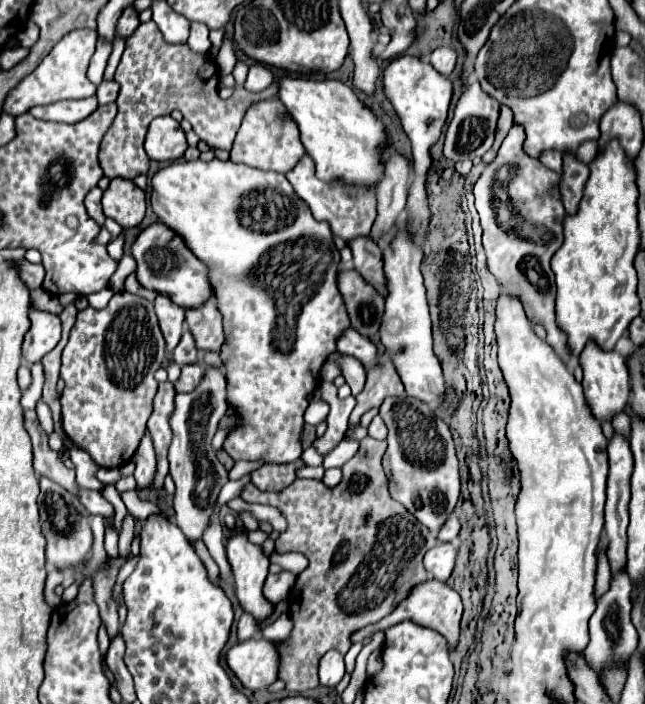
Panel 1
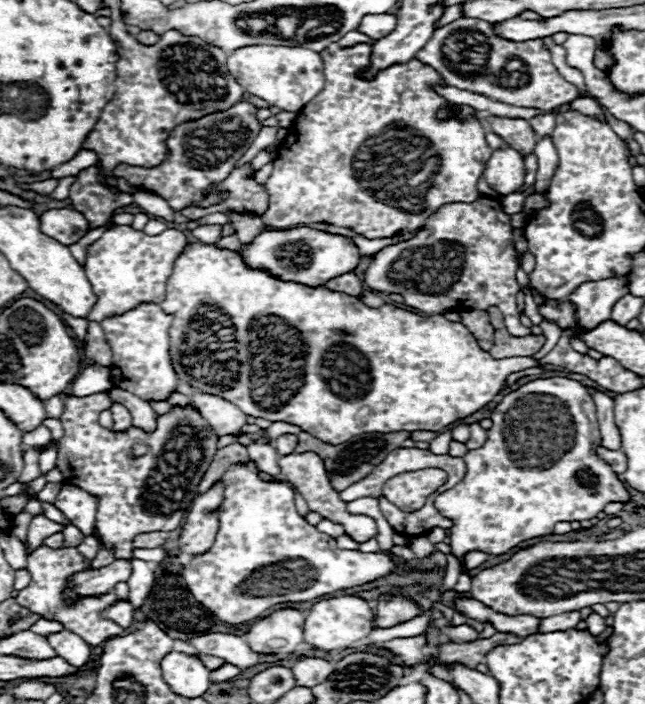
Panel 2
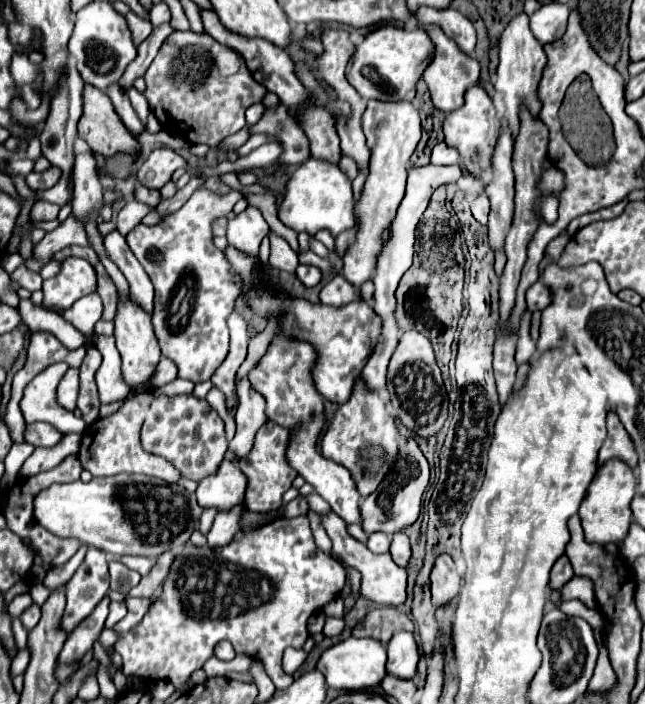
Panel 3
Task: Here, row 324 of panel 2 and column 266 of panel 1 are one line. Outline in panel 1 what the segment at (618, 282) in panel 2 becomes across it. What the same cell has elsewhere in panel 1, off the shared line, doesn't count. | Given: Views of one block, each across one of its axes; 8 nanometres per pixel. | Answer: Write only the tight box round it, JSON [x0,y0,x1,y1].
[264,570,296,604]

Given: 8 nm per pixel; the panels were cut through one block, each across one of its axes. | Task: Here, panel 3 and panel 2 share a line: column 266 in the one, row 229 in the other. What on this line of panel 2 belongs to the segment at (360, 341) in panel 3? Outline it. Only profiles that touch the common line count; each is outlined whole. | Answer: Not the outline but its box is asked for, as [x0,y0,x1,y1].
[238,226,362,286]

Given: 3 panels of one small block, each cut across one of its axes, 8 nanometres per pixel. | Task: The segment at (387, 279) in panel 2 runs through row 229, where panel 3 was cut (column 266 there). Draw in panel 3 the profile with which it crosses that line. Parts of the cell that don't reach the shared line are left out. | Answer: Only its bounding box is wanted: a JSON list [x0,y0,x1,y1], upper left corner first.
[240,420,297,514]

